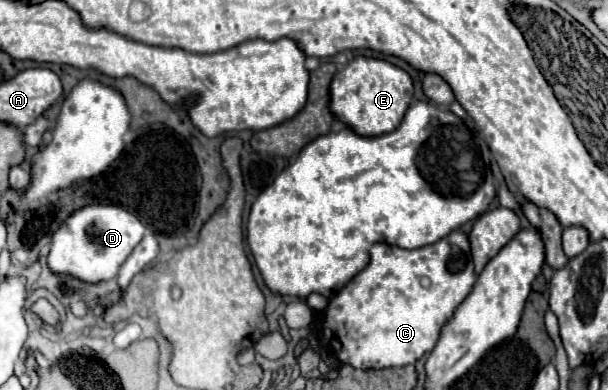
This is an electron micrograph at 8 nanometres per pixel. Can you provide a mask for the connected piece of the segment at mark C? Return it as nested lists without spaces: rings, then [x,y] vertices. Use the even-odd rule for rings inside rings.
[[[459,230],[415,250],[373,244],[369,264],[325,308],[325,344],[343,364],[359,370],[413,366],[435,348],[439,330],[475,284],[467,236]]]

